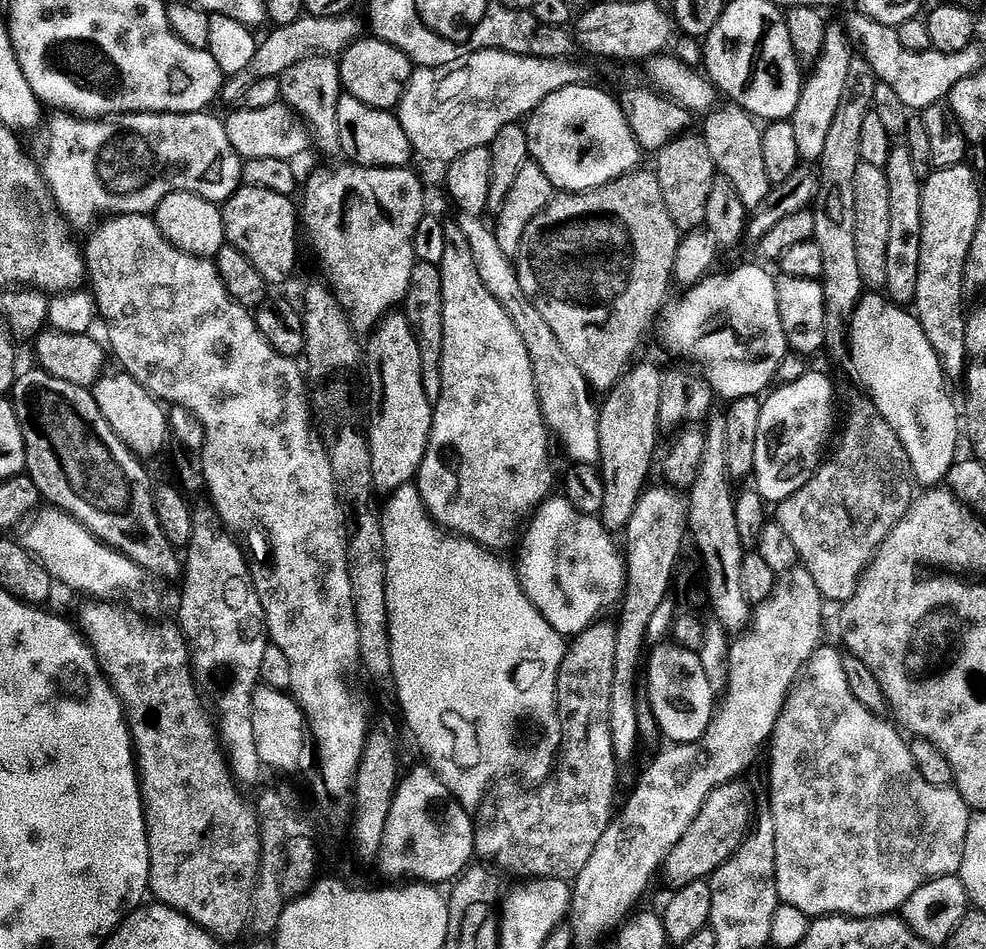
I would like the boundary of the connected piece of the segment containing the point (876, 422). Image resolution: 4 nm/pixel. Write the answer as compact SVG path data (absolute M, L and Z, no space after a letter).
M859 395L848 404L848 421L844 424L836 457L820 469L817 467L802 490L775 505L775 523L786 530L790 542L794 542L794 550L798 550L800 564L810 574L810 578L814 578L814 586L818 586L820 595L828 602L846 602L852 597L860 575L867 570L868 563L890 530L894 530L896 523L910 510L914 499L912 463L898 434L888 425L886 418L882 418L874 402L867 395Z

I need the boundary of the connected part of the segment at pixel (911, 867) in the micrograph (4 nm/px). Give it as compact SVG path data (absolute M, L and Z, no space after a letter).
M821 646L816 649L806 665L806 671L799 677L798 683L788 694L782 714L778 718L776 728L772 732L772 769L768 772L767 799L774 814L774 834L776 835L776 891L783 903L794 906L809 918L822 916L847 916L849 918L875 918L896 914L904 907L904 903L919 890L922 885L940 876L955 876L964 861L964 847L968 833L970 809L966 801L960 797L955 787L939 788L930 786L922 774L918 774L918 766L914 766L914 758L909 741L902 735L895 723L887 724L884 716L875 716L854 694L850 694L850 685L846 683L846 670L841 653Z

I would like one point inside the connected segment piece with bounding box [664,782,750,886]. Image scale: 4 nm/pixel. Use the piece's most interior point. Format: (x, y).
(716, 833)

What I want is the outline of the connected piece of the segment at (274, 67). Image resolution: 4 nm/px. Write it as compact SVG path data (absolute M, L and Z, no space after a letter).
M304 14L290 25L273 27L272 33L265 40L263 37L257 43L254 58L250 58L250 66L246 66L246 70L242 70L237 76L229 76L225 79L222 100L228 104L234 100L239 101L245 90L254 86L254 82L266 78L279 78L290 66L294 66L294 62L307 56L339 57L347 48L361 39L360 24L354 17L355 15L345 14L334 18L322 18Z

